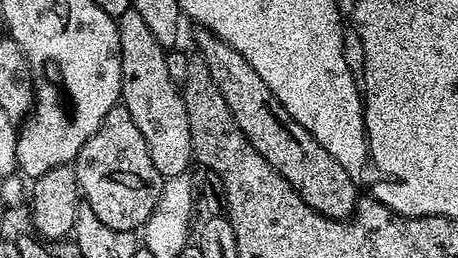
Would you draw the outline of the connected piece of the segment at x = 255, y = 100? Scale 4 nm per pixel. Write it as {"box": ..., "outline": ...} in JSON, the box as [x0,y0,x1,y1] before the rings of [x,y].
{"box":[193,27,359,220],"outline":[[[198,27],[196,31],[193,36],[194,42],[197,43],[196,55],[211,74],[211,78],[215,78],[219,94],[223,94],[223,102],[227,102],[227,110],[231,110],[231,118],[235,118],[239,130],[243,130],[247,142],[251,142],[251,146],[255,146],[255,150],[259,150],[259,154],[263,154],[263,158],[271,162],[275,171],[297,191],[299,198],[303,198],[307,206],[332,220],[350,219],[359,199],[359,185],[351,178],[351,174],[347,174],[347,170],[343,170],[343,166],[339,166],[339,162],[335,162],[335,158],[331,158],[331,154],[327,154],[327,150],[323,150],[319,142],[315,142],[313,135],[303,126],[299,126],[299,122],[295,122],[295,118],[291,118],[287,110],[283,110],[279,98],[271,94],[267,82],[263,82],[263,78],[255,74],[254,68],[247,62],[247,58],[243,58],[243,54],[239,54],[239,50],[235,50],[214,32],[209,32],[203,27]]]}

